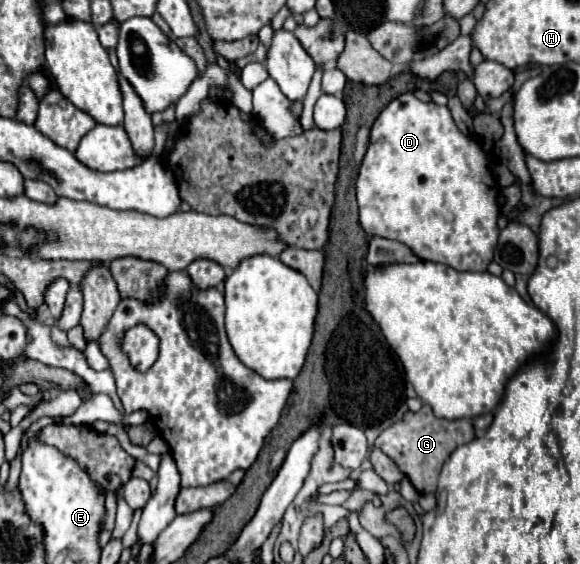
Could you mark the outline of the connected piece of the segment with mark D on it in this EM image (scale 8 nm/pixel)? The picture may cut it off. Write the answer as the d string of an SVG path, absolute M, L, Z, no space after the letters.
M404 93L404 95L400 95L400 97L396 97L380 115L378 115L378 119L376 119L376 123L374 123L374 127L372 127L372 133L370 133L370 145L368 145L368 151L366 151L366 155L364 155L364 161L362 161L362 167L359 167L358 173L358 181L356 181L356 195L358 195L358 214L359 214L359 222L362 227L364 227L364 231L368 233L368 235L378 235L378 237L384 237L384 239L394 239L394 241L400 241L400 243L404 243L406 247L410 247L410 251L418 257L418 259L422 259L422 261L436 261L436 263L444 263L444 265L448 265L448 267L452 267L452 269L456 269L456 271L486 271L488 269L488 265L490 265L490 261L492 261L492 257L494 257L494 247L496 247L496 243L498 243L498 235L500 235L500 229L498 229L498 215L500 215L500 203L498 203L498 185L496 185L496 179L494 179L494 175L492 175L492 171L490 171L490 163L492 163L492 155L490 153L486 153L484 149L482 149L482 145L480 143L476 143L472 137L468 137L468 135L464 135L458 127L456 127L456 123L454 123L454 119L452 119L452 115L450 115L450 111L448 111L448 107L440 107L440 105L436 105L436 103L432 103L432 101L428 101L428 103L424 103L424 101L420 101L420 99L416 99L412 93Z

